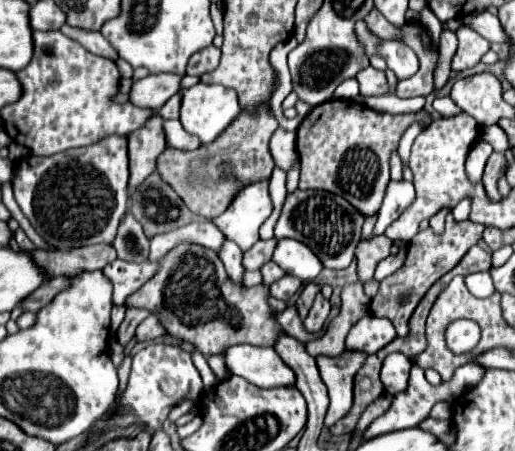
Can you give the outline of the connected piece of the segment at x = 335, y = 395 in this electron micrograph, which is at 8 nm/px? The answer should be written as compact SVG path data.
M345 350L341 356L317 356L317 366L321 378L329 390L329 408L325 414L325 422L337 422L349 412L353 402L353 376L359 366L365 362L367 354L359 354L357 350Z

